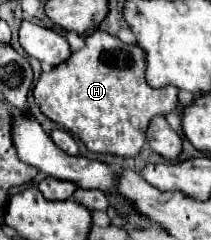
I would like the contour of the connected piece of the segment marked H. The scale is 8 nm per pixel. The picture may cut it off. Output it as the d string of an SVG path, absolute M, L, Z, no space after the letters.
M94 31L86 37L86 45L76 51L66 63L54 67L50 73L42 73L34 85L34 99L40 111L54 123L66 127L68 133L76 135L88 151L110 153L120 157L136 157L146 143L146 129L154 115L168 115L178 107L178 89L164 87L154 89L144 79L146 73L146 53L138 45L122 43L118 37Z

